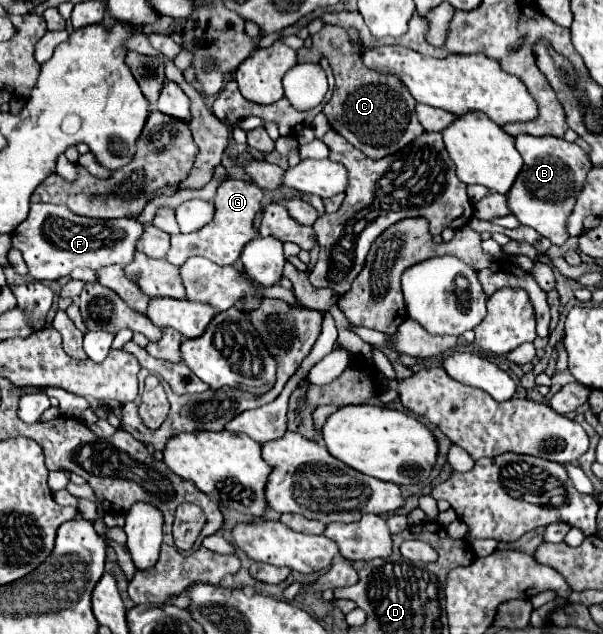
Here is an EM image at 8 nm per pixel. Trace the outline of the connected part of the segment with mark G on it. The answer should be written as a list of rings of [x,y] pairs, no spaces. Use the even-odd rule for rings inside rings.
[[[230,178],[218,186],[212,202],[216,206],[212,222],[208,222],[204,228],[200,228],[196,232],[172,236],[172,246],[170,246],[168,256],[166,256],[168,262],[180,266],[190,256],[204,256],[204,258],[212,260],[214,264],[226,266],[226,264],[234,264],[240,258],[242,248],[256,236],[254,216],[262,208],[262,190],[252,182]]]

